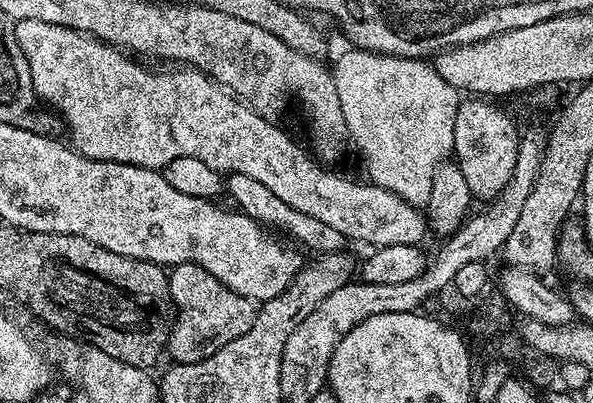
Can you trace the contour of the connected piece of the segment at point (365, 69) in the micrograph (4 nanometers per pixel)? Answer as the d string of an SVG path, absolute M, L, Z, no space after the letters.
M349 48L332 67L340 107L349 140L354 141L371 184L400 195L410 205L427 206L430 202L435 167L447 160L454 150L456 111L459 90L435 71L433 64L421 58L384 56Z

